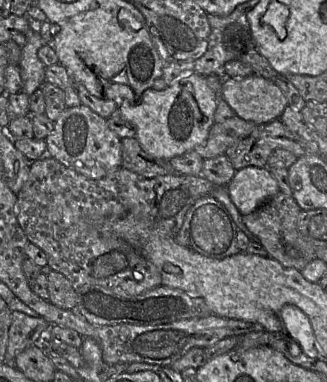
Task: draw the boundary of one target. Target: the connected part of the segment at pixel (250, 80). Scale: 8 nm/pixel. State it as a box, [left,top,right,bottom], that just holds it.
[222,74,288,124]

